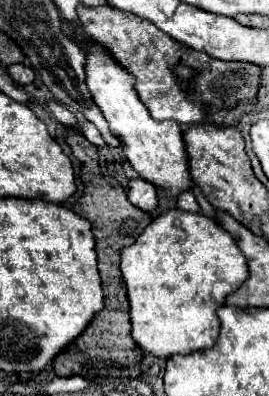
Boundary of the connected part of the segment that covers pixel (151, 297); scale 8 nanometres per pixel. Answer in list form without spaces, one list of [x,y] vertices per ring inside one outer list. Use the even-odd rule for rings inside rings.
[[[178,208],[166,210],[156,216],[134,244],[120,250],[122,276],[130,300],[130,322],[132,338],[142,352],[156,358],[168,358],[174,354],[192,354],[202,348],[210,348],[220,332],[216,310],[224,304],[224,298],[236,290],[248,276],[246,258],[240,256],[232,236],[224,232],[212,218],[202,214],[184,212]]]

